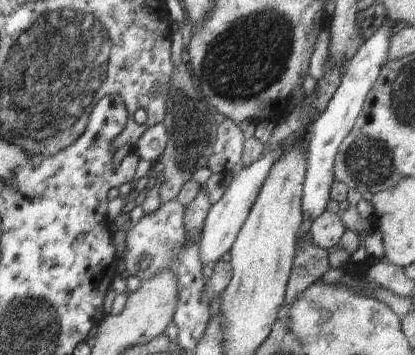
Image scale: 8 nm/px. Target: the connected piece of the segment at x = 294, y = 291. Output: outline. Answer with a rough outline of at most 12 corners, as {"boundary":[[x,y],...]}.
{"boundary":[[304,216],[284,299],[290,306],[331,268],[327,251],[312,243]]}

